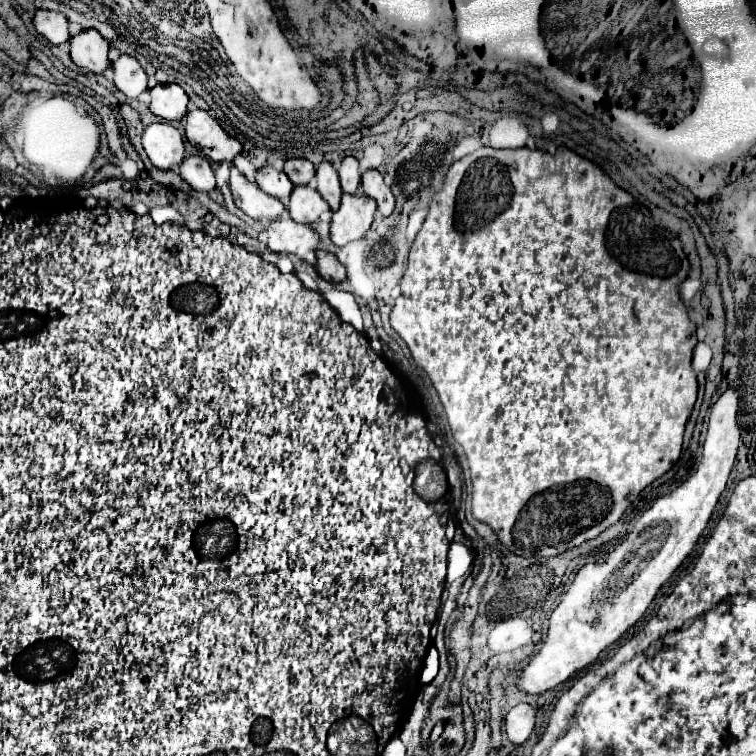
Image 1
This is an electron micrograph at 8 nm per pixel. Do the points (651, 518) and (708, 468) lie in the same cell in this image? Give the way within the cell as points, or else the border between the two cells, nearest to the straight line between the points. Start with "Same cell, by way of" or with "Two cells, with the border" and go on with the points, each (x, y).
Same cell, by way of (686, 500)

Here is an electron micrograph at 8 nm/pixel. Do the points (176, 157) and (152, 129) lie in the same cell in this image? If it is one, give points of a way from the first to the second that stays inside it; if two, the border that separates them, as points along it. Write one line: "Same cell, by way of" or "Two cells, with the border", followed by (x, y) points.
Same cell, by way of (163, 145)

